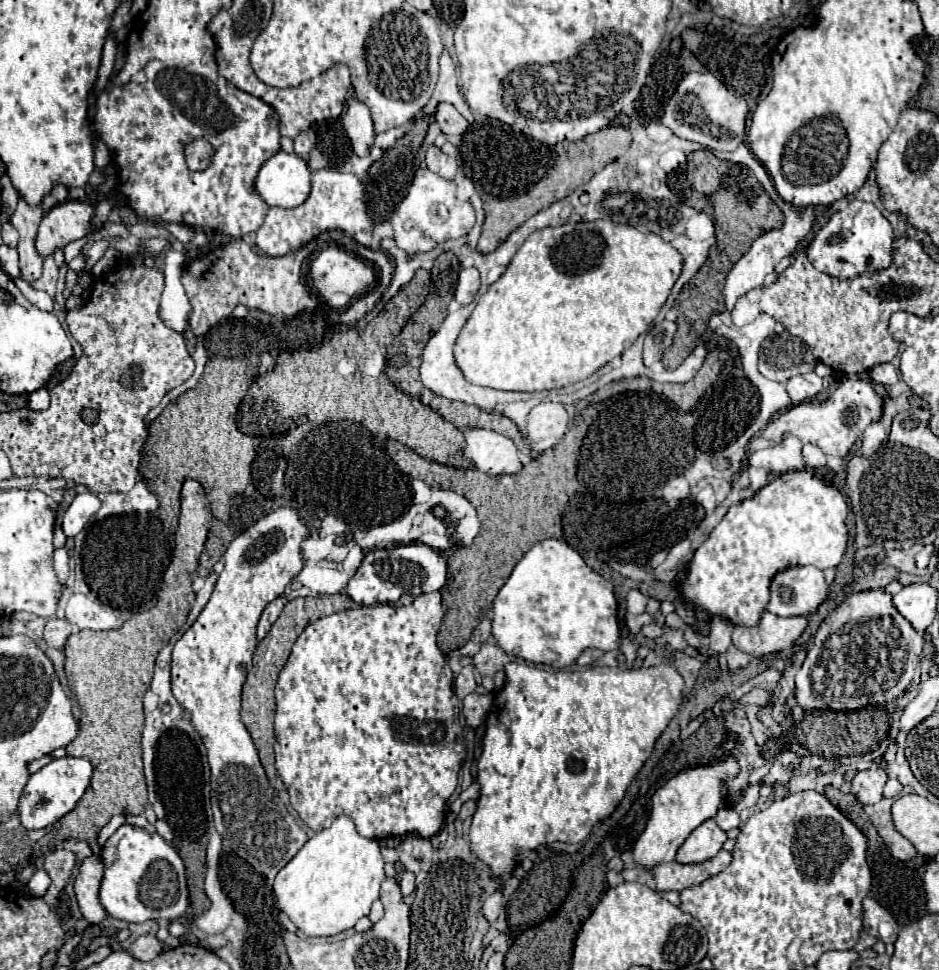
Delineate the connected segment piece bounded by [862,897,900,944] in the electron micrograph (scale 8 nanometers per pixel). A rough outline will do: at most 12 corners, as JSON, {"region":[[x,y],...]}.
{"region":[[872,897],[862,901],[864,931],[880,939],[880,923],[890,923],[894,933],[882,940],[894,944],[900,927],[894,917]]}

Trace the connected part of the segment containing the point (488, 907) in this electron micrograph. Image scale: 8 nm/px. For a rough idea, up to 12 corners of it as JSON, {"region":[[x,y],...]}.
{"region":[[502,885],[484,901],[482,911],[494,921],[502,907]]}

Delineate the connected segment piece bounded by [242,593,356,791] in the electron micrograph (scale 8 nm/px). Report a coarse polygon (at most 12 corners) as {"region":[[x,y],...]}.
{"region":[[344,595],[298,597],[286,603],[242,691],[242,723],[256,743],[276,791],[274,687],[294,639],[308,623],[346,611]]}

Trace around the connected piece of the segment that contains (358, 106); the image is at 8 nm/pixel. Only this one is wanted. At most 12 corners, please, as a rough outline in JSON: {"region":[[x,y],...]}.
{"region":[[348,99],[342,125],[356,155],[368,155],[374,143],[370,109]]}

